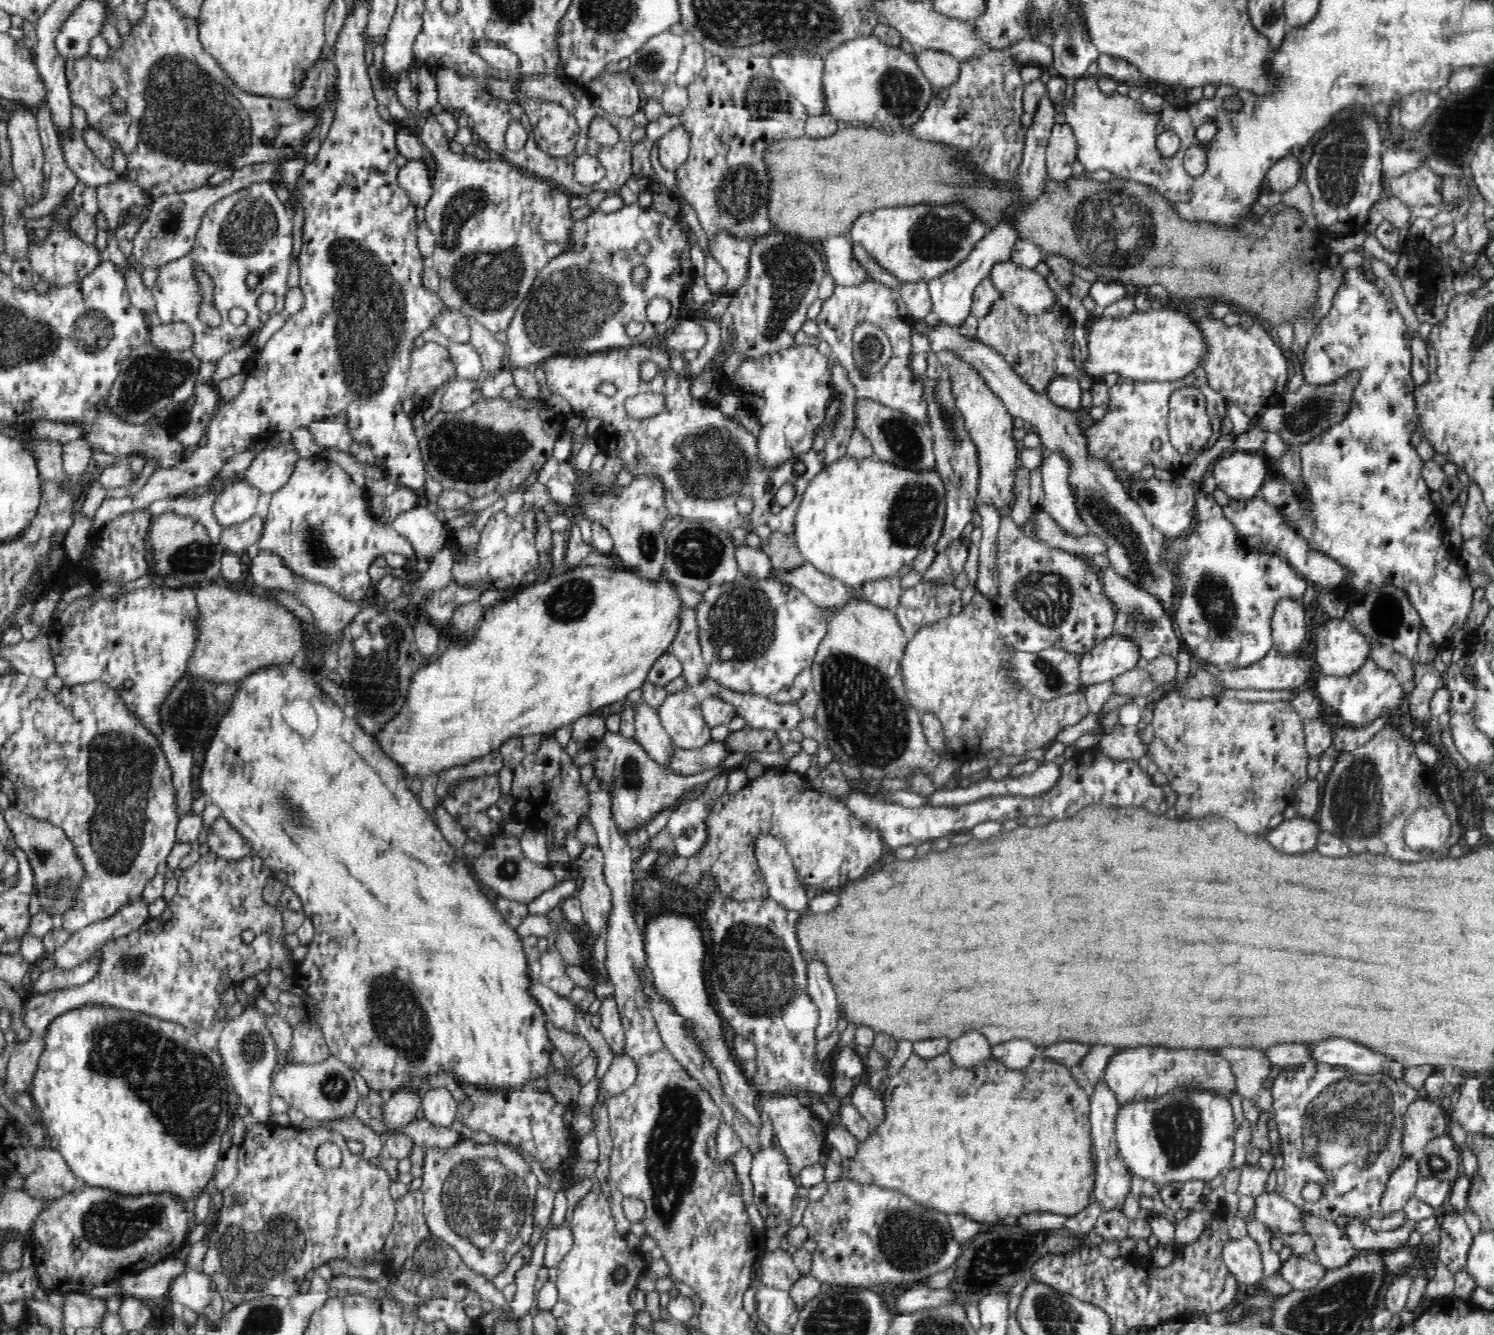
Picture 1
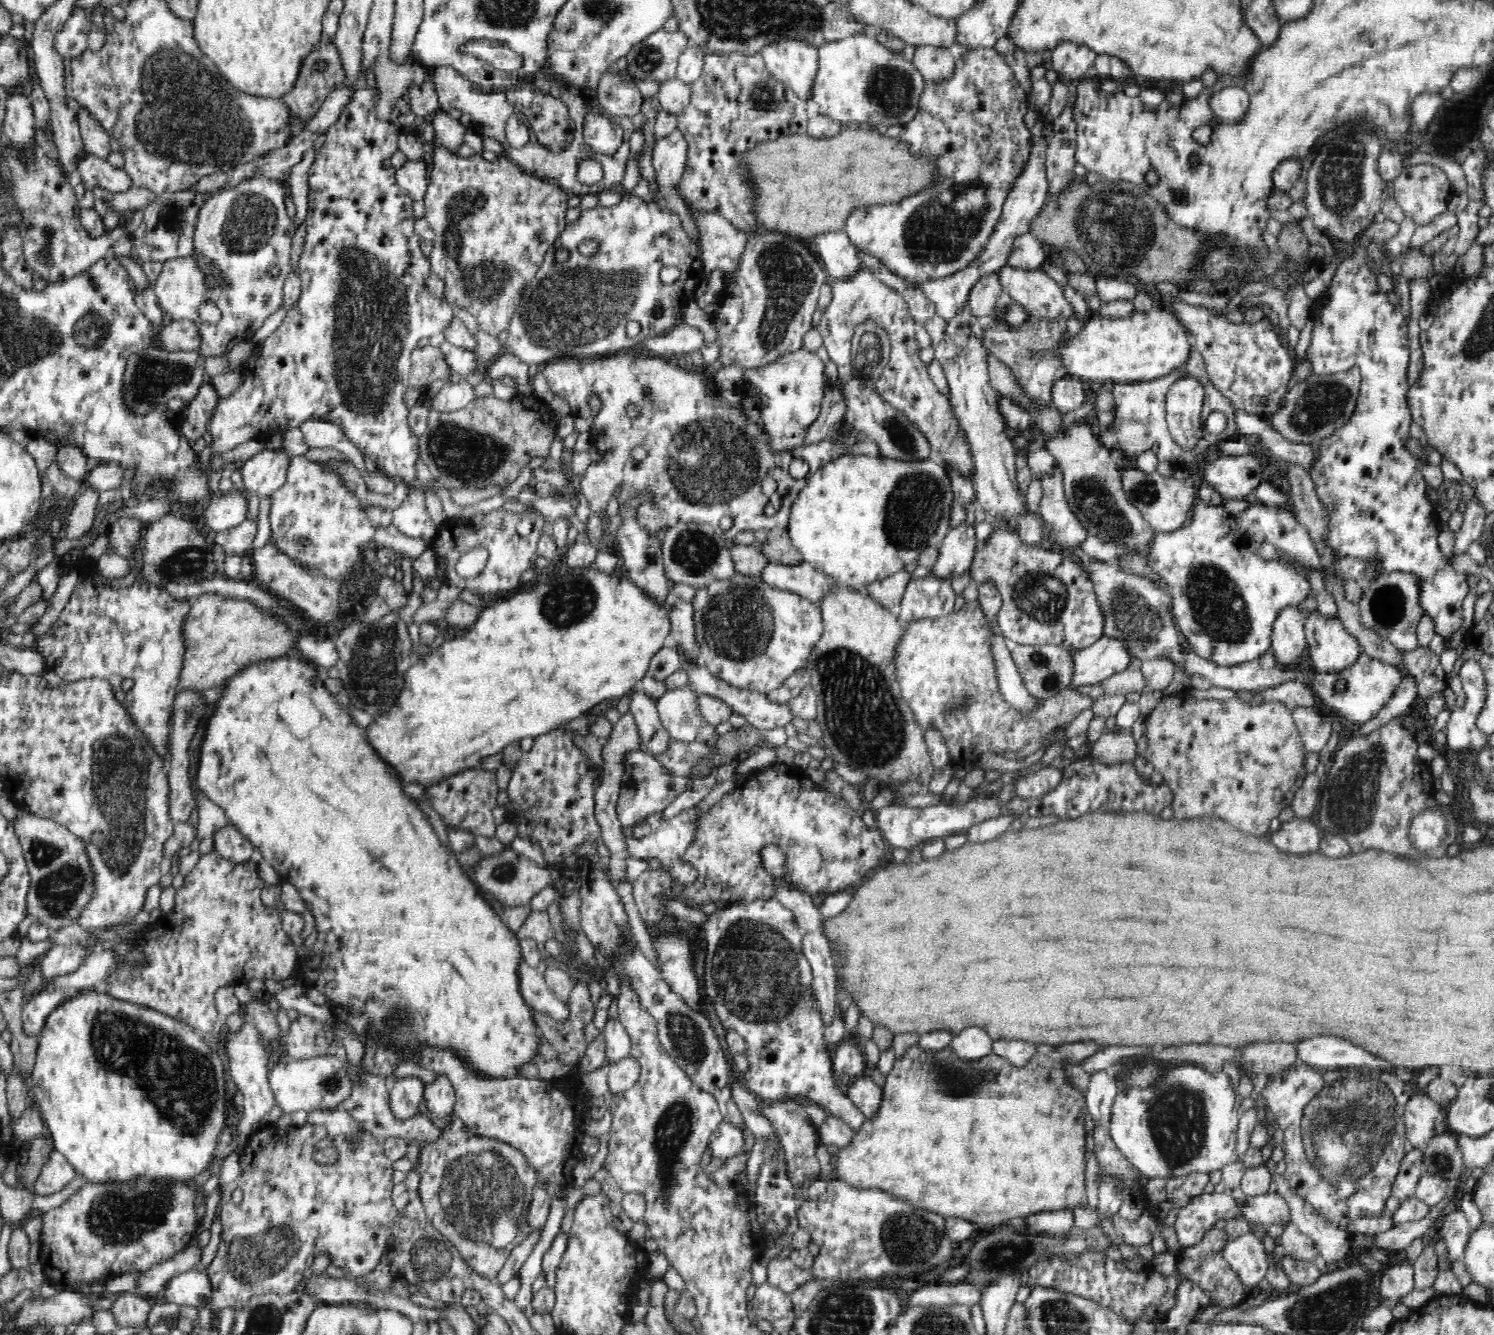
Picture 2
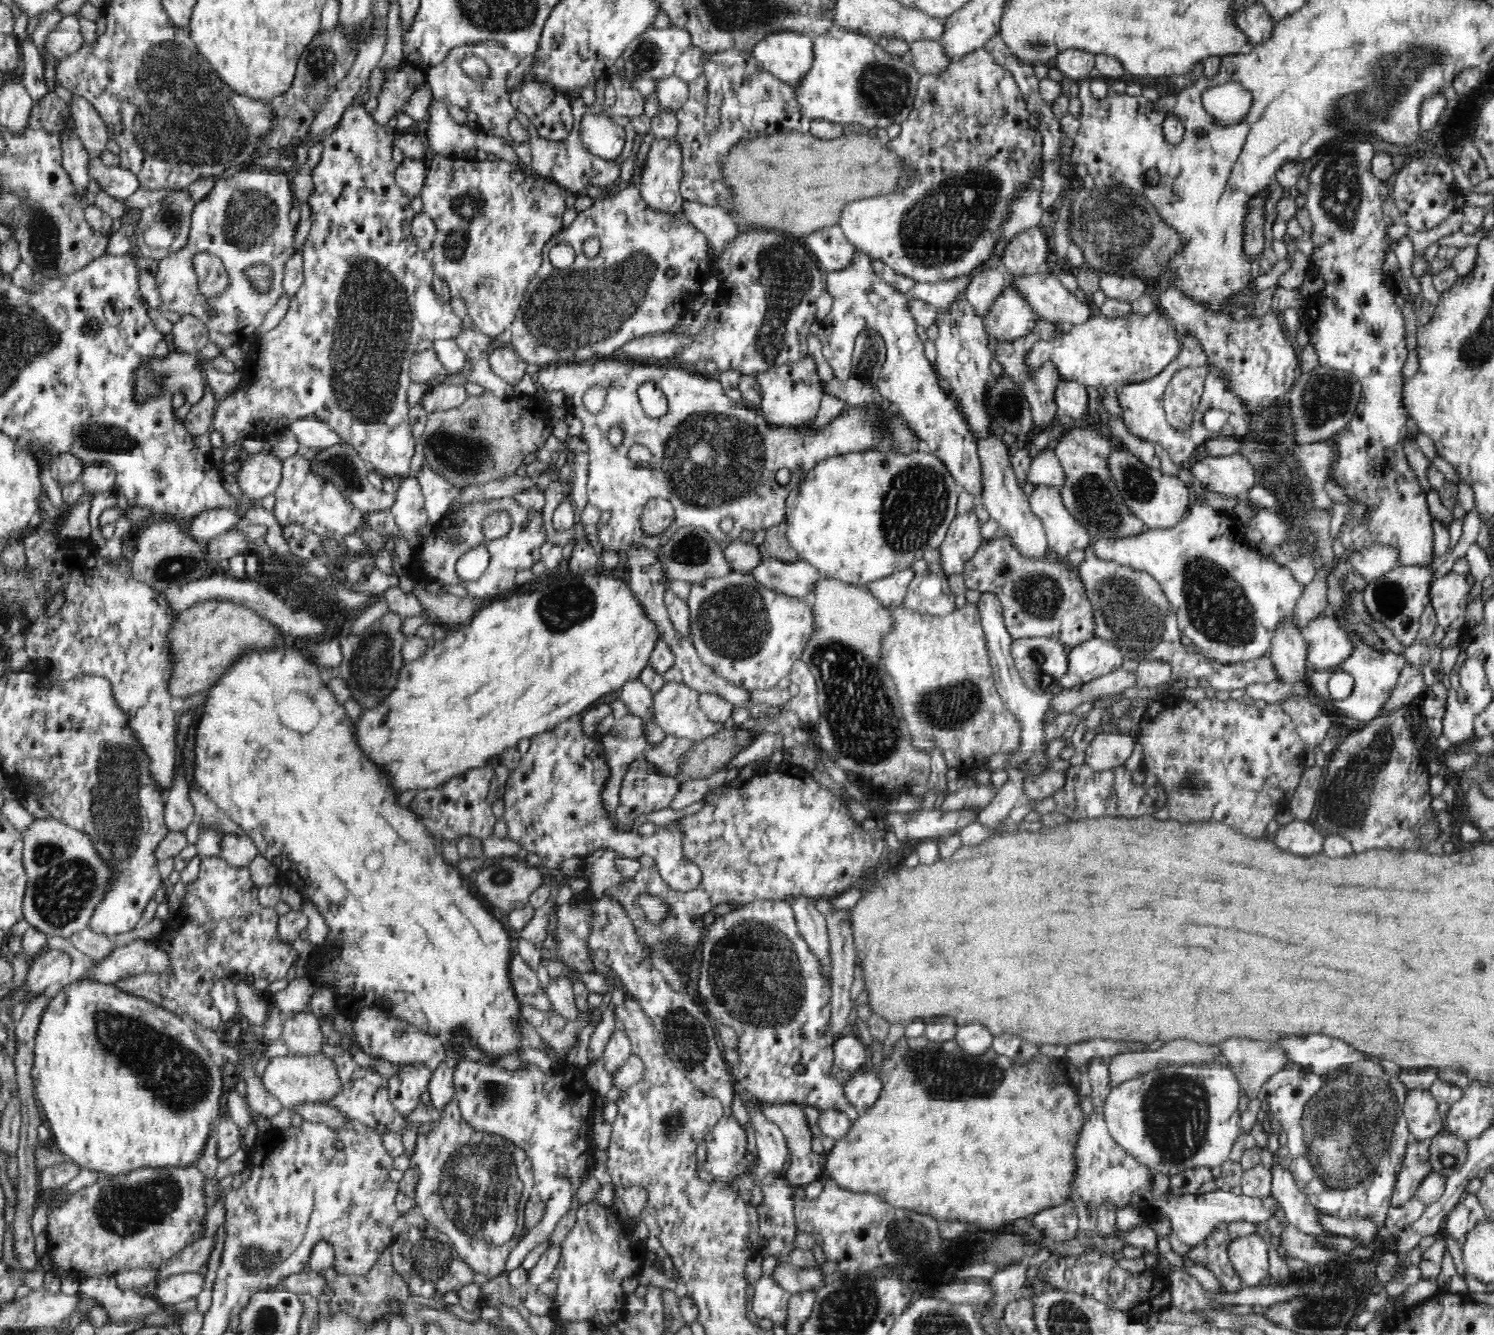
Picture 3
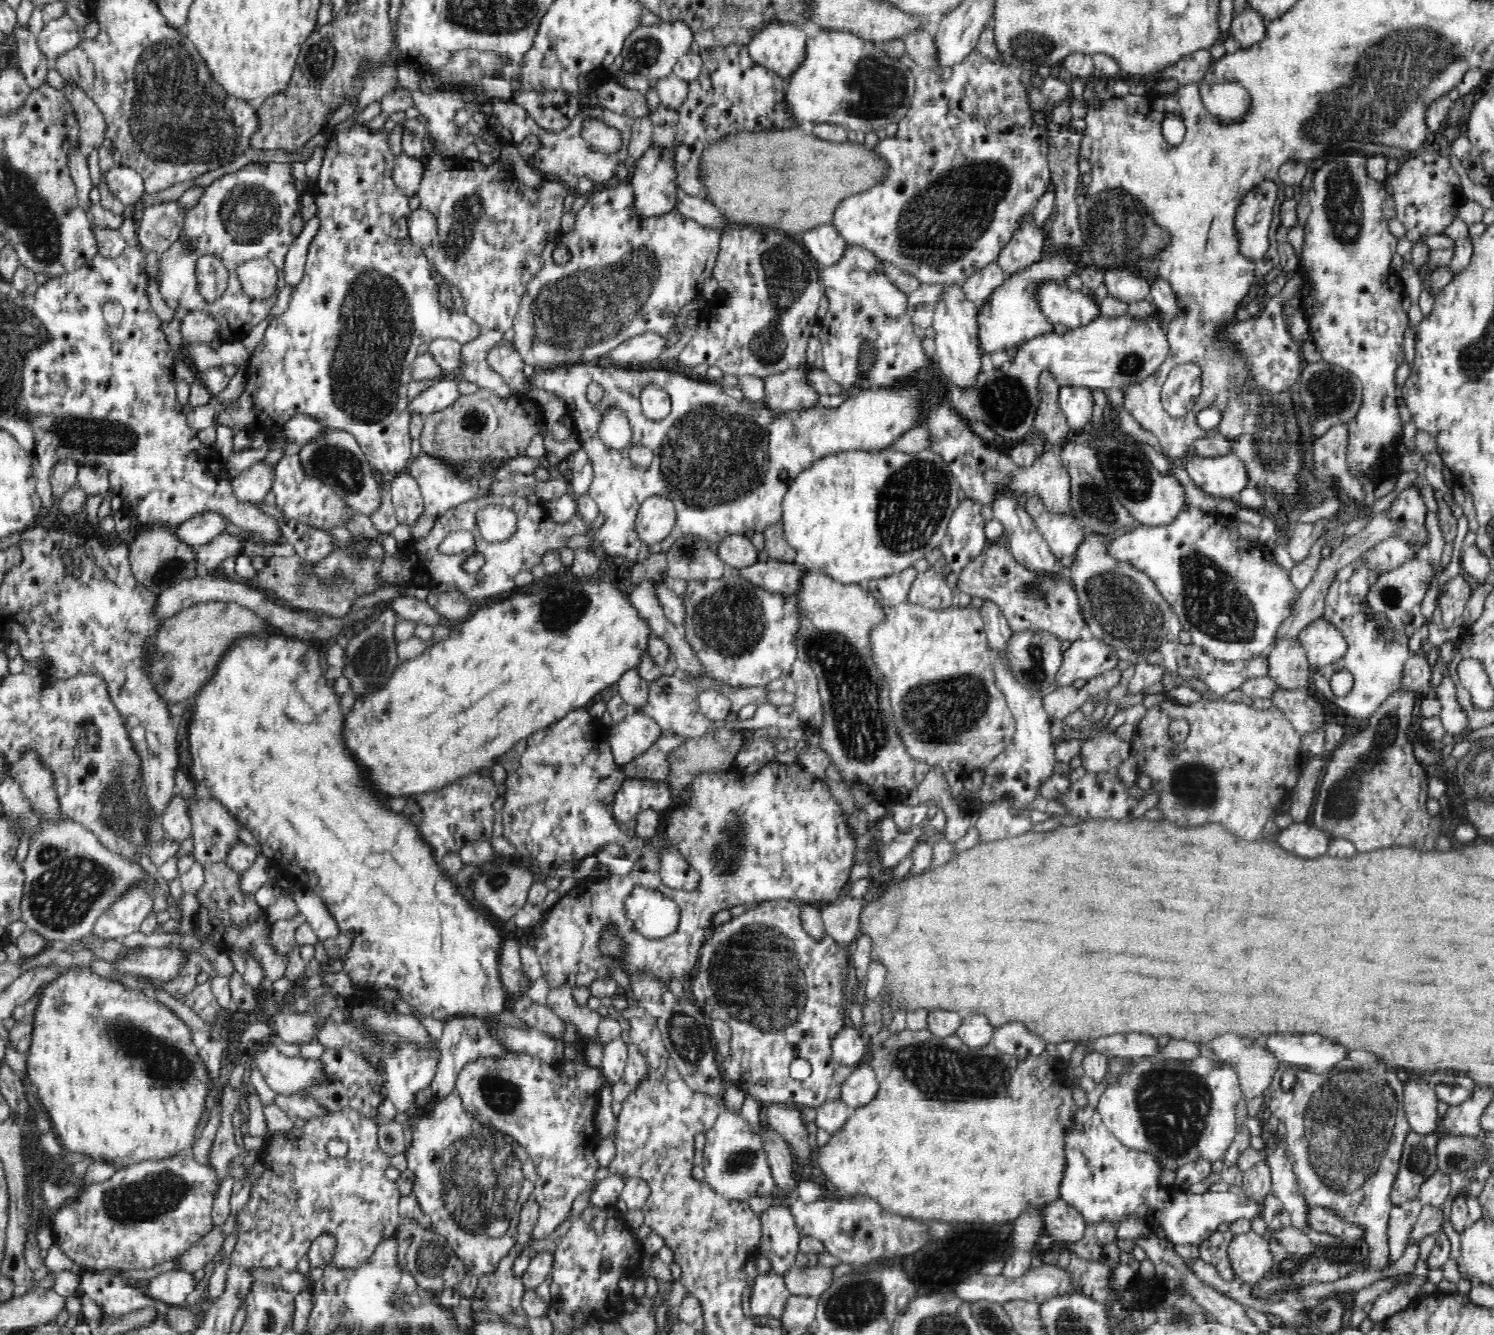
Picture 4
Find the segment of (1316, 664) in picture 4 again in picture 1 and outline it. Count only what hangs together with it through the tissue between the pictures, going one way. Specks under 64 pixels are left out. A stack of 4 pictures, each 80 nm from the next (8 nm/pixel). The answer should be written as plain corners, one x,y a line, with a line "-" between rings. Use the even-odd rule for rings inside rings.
1315,616
1308,627
1312,642
1314,642
1314,660
1318,664
1318,674
1322,676
1339,677
1356,672
1358,667
1368,659
1368,643
1364,635
1352,625
1350,620
1326,619
1317,620

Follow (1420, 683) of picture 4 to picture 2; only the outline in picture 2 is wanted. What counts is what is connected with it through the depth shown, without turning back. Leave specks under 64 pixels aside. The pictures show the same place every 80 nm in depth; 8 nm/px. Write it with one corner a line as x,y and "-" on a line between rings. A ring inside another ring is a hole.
1406,673
1400,679
1394,694
1382,706
1380,712
1374,716
1373,720
1363,724
1359,736
1366,736
1366,734
1374,732
1376,728
1384,726
1386,722
1397,717
1400,718
1410,706
1415,705
1414,700
1416,698
1418,698
1418,679
1410,673

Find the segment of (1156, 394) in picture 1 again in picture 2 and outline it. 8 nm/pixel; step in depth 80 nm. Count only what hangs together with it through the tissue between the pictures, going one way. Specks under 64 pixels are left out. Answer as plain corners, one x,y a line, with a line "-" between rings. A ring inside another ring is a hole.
1194,346
1190,347
1189,353
1186,357
1186,362
1180,366
1180,368
1174,368
1172,372
1164,374
1162,378
1158,378
1152,381
1144,381
1140,383
1128,383
1128,384
1116,384
1112,388
1112,394
1114,398
1114,426
1108,428
1108,430
1102,430
1098,434
1100,441
1106,443
1108,447
1112,449
1120,449
1123,456
1126,459
1130,459
1132,463
1142,452
1150,450
1154,444
1158,444
1158,450
1156,456
1160,462
1168,462
1174,470
1180,467
1185,467
1189,463
1195,460
1195,457
1202,454
1204,450
1208,450
1210,446
1224,441
1228,438
1234,438
1234,434
1238,434
1238,423
1236,423
1236,410
1237,408
1232,405
1230,397
1226,397
1220,389
1214,386
1213,381
1205,374
1205,361
1202,353
-
1191,374
1195,378
1201,380
1204,385
1205,395
1203,398
1202,406
1202,427
1201,435
1197,438
1197,443
1191,448
1182,447
1182,445
1174,441
1172,433
1168,428
1168,423
1165,417
1165,398
1167,390
1170,385
1178,378
-
1213,410
1224,412
1228,417
1227,427
1217,435
1210,434
1207,428
1204,426
1206,417

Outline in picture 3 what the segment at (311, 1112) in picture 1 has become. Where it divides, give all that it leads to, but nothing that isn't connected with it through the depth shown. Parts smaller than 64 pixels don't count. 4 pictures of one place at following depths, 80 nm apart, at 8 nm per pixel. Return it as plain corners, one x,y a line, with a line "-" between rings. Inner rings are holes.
323,1052
312,1056
288,1054
270,1058
262,1075
262,1083
265,1089
282,1103
282,1112
269,1119
273,1128
291,1126
290,1107
304,1101
327,1102
341,1087
334,1063

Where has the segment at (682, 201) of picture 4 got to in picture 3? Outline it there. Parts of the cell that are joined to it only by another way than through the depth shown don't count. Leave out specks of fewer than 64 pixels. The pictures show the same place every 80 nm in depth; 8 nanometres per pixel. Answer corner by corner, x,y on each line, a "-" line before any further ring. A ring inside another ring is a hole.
684,199
682,202
682,212
695,228
709,237
711,262
714,266
718,253
722,252
730,240
738,236
741,226
736,226
736,224
740,223
734,222
728,216
726,207
722,208
720,205
704,204
690,199

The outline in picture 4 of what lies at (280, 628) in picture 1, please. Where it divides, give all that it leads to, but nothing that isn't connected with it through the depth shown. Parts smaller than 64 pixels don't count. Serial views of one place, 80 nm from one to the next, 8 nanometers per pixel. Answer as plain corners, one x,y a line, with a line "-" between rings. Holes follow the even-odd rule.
197,602
168,618
161,619
156,630
143,638
143,668
151,686
169,706
192,699
213,673
225,648
240,635
260,635
271,627
254,611
235,602

